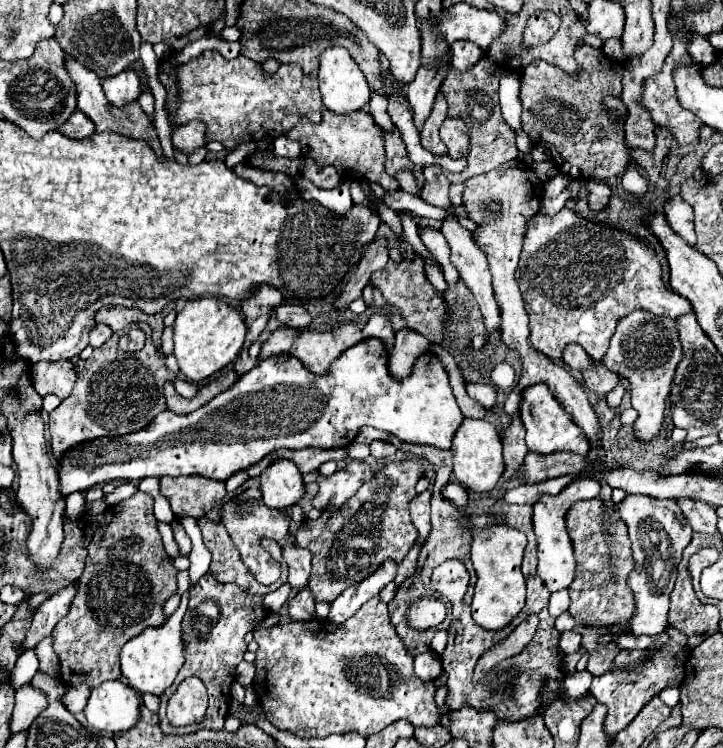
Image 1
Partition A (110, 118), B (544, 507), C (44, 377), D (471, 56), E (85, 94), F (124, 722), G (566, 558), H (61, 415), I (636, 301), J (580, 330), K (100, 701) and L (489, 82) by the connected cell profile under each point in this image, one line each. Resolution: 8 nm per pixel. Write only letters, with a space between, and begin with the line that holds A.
A E
B G
C
D
F K
H
I J
L

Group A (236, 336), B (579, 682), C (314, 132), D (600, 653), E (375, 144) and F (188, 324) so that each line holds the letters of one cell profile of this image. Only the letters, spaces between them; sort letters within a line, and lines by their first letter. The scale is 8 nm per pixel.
A F
B
C E
D

